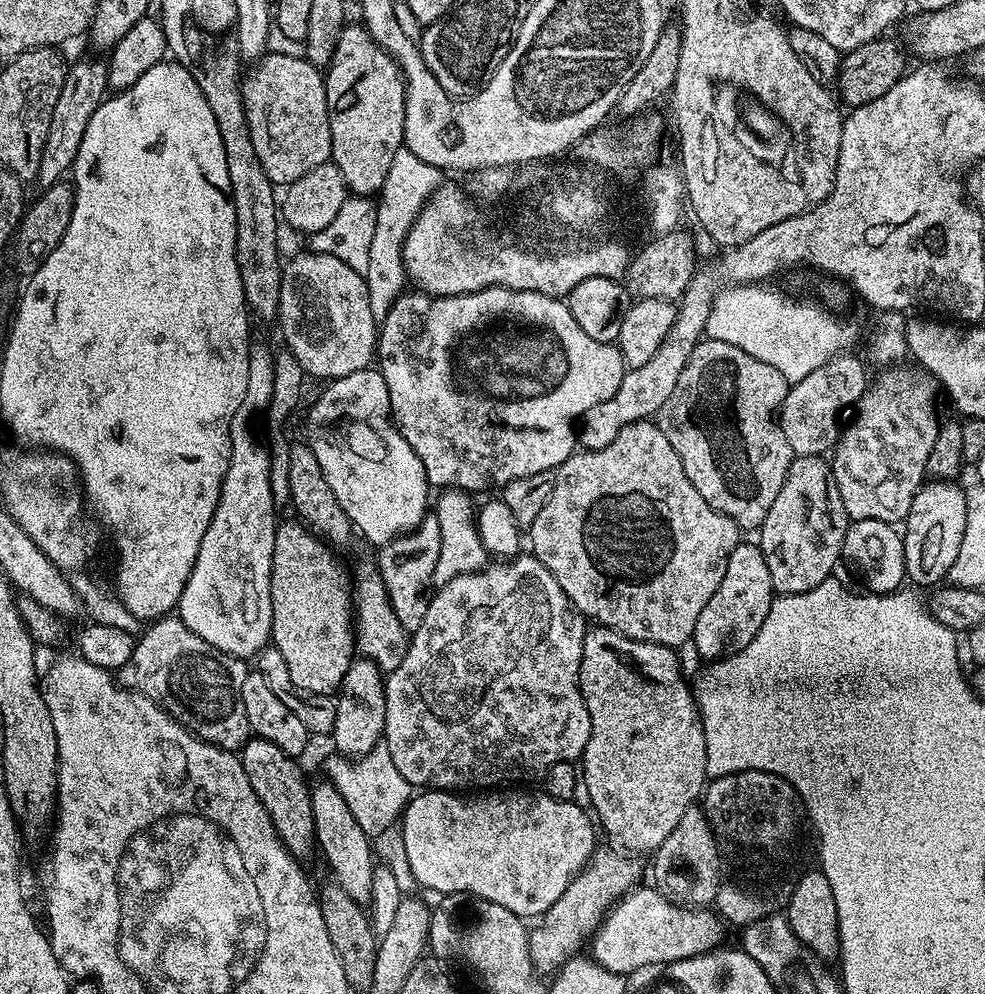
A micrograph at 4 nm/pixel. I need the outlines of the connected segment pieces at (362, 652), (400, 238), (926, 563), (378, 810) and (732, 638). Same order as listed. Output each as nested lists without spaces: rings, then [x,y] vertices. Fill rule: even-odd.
[[[375,563],[360,564],[354,568],[354,631],[356,652],[363,659],[373,660],[380,671],[387,674],[400,665],[408,649],[409,632],[398,622],[398,617],[390,606],[386,586],[382,582]]]
[[[401,150],[394,154],[392,169],[386,173],[386,182],[380,187],[376,200],[376,221],[374,239],[370,242],[370,266],[362,273],[366,290],[370,294],[370,306],[377,322],[383,322],[394,302],[405,291],[404,284],[409,283],[404,269],[404,243],[410,226],[418,218],[428,199],[439,190],[442,183],[441,169],[422,162],[414,153]]]
[[[928,482],[916,491],[908,519],[902,524],[909,581],[936,586],[947,577],[950,566],[954,566],[958,546],[962,546],[962,534],[966,534],[966,491],[958,485],[956,482]]]
[[[381,740],[367,755],[350,759],[339,754],[332,754],[325,766],[327,781],[334,785],[346,806],[353,812],[358,826],[369,838],[380,834],[384,829],[395,825],[412,797],[411,784],[406,782],[390,757],[389,744]]]
[[[741,542],[730,554],[730,562],[726,562],[726,574],[722,578],[722,586],[706,602],[698,623],[694,626],[692,642],[697,647],[701,661],[722,660],[725,656],[733,656],[738,650],[750,646],[754,634],[766,622],[766,614],[770,614],[770,606],[774,599],[774,589],[770,582],[770,570],[766,567],[766,558],[755,543]]]

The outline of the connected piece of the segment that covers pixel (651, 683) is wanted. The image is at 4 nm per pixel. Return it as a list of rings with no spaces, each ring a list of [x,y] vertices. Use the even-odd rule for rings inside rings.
[[[599,626],[589,627],[585,631],[582,666],[580,667],[580,693],[586,702],[586,710],[590,714],[590,742],[586,742],[586,750],[582,757],[582,788],[585,793],[588,791],[588,800],[592,803],[593,808],[591,811],[594,813],[599,827],[604,827],[612,835],[611,843],[617,849],[628,854],[655,853],[656,849],[662,846],[662,842],[666,842],[666,838],[670,838],[670,834],[674,831],[674,826],[678,826],[682,814],[686,814],[686,810],[701,799],[706,781],[709,779],[706,770],[706,734],[700,721],[700,710],[696,707],[696,698],[689,681],[687,684],[684,679],[686,676],[680,667],[680,658],[675,648],[626,638],[614,630]]]

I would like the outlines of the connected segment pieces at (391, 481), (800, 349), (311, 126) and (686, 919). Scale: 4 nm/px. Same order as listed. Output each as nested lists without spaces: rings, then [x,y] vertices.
[[[369,366],[333,380],[325,388],[328,389],[313,402],[304,428],[308,431],[306,446],[318,460],[318,466],[322,468],[322,478],[326,478],[330,490],[334,490],[338,506],[342,506],[353,529],[359,535],[361,532],[373,546],[388,544],[394,538],[414,531],[426,514],[427,508],[424,507],[427,504],[429,507],[430,485],[418,454],[410,450],[410,442],[402,438],[392,422],[390,390],[386,390],[382,374],[375,367]]]
[[[749,282],[721,288],[712,299],[704,336],[709,340],[730,342],[730,346],[738,346],[738,350],[746,350],[750,358],[758,358],[758,362],[774,366],[774,370],[790,382],[806,378],[806,374],[812,374],[830,358],[851,349],[848,347],[856,340],[856,328],[850,321],[835,316],[831,307],[764,287],[768,286]]]
[[[269,51],[247,69],[240,85],[244,99],[246,122],[250,126],[250,142],[254,142],[254,154],[262,162],[262,170],[272,179],[273,185],[287,186],[302,178],[314,166],[329,163],[332,158],[330,142],[330,114],[326,106],[324,72],[311,64],[303,55],[291,56],[288,52]]]
[[[637,886],[623,896],[591,937],[590,956],[597,964],[611,972],[629,974],[651,964],[671,966],[679,960],[712,952],[725,943],[725,925],[715,911],[672,904],[655,887],[644,887]]]

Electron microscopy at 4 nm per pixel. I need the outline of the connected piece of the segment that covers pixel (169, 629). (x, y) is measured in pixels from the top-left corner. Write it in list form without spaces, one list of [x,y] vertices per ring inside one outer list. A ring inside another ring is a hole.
[[[169,614],[145,628],[148,629],[144,633],[139,633],[134,654],[130,654],[130,662],[118,669],[120,687],[150,698],[159,708],[171,714],[187,732],[193,732],[208,744],[225,748],[227,752],[243,748],[250,739],[246,706],[242,706],[242,682],[246,682],[249,665],[237,656],[219,652],[210,646],[210,642],[202,642],[202,638],[198,638],[198,634],[191,632],[175,615]]]

